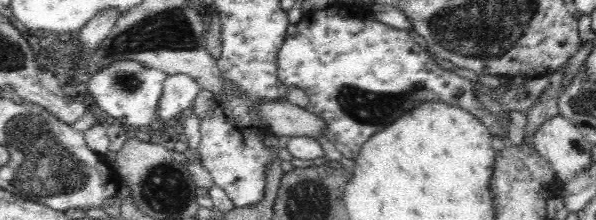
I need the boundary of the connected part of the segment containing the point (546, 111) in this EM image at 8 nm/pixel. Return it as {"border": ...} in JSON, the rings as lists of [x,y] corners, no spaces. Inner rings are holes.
{"border":[[[562,68],[548,74],[550,86],[539,98],[539,101],[527,112],[527,125],[525,126],[526,136],[533,138],[539,126],[543,122],[554,118],[559,114],[557,98],[560,94],[560,80],[562,80]]]}

